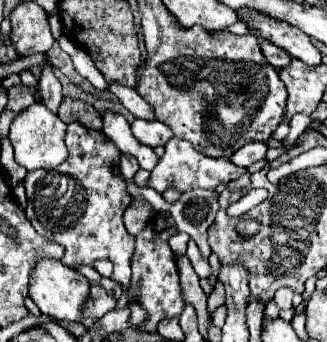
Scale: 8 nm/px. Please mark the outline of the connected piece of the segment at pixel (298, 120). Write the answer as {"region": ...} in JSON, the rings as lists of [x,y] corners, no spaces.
{"region":[[[295,114],[293,120],[291,120],[291,130],[289,134],[281,140],[281,146],[283,148],[289,148],[293,146],[293,142],[311,126],[311,116],[305,116],[305,114]]]}

